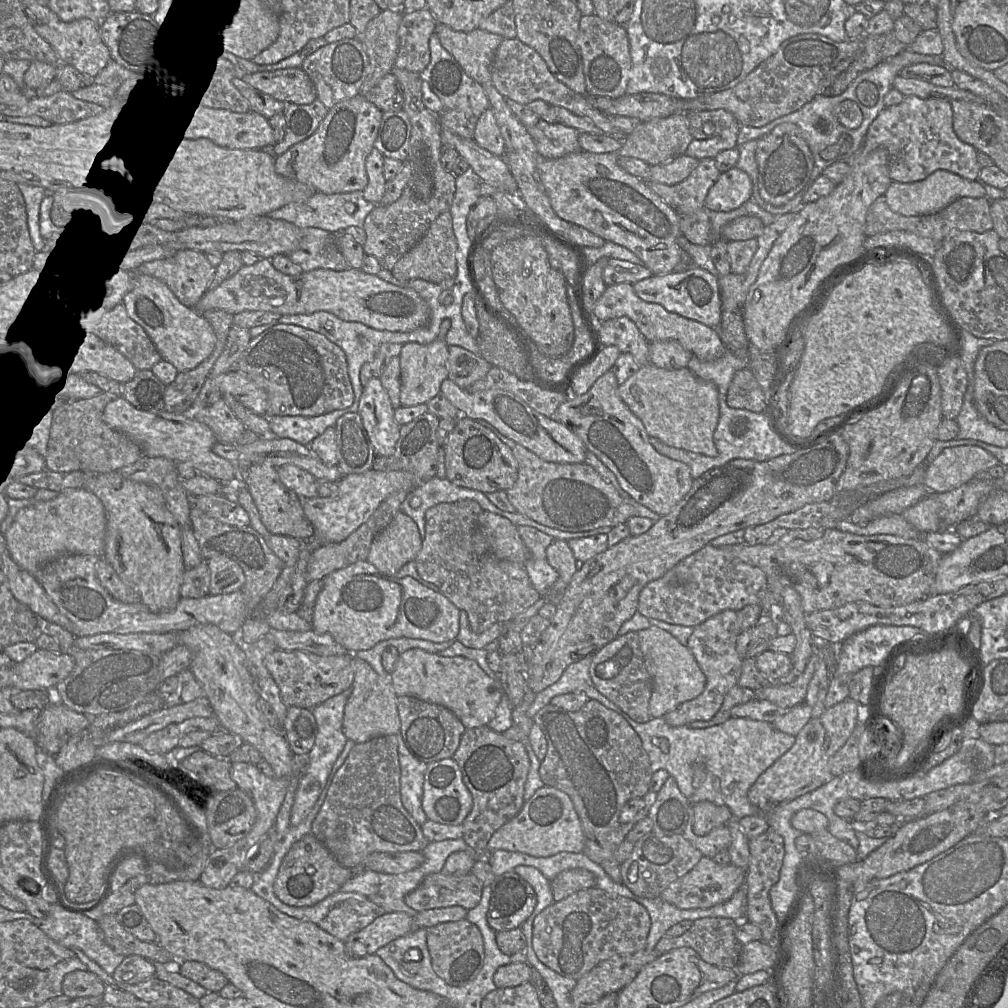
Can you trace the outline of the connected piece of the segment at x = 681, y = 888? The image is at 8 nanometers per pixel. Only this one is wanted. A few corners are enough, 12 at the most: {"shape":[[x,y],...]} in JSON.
{"shape":[[703,856],[660,898],[706,909],[744,887],[747,870]]}

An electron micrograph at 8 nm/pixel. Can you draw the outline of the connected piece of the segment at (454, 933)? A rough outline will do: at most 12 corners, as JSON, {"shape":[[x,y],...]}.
{"shape":[[466,919],[427,929],[432,968],[451,986],[481,971],[479,928]]}

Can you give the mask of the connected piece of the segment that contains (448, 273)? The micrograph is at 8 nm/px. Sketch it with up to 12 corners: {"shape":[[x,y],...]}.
{"shape":[[450,211],[394,265],[399,281],[441,283],[457,273]]}

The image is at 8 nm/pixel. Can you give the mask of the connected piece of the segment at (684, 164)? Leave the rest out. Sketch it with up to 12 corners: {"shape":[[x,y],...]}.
{"shape":[[683,154],[651,165],[647,180],[678,184],[699,161]]}

